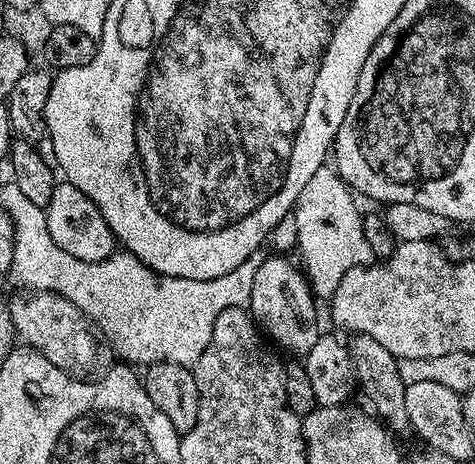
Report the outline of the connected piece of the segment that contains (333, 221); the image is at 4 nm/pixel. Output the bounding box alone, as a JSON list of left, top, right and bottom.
[294,163,375,298]

